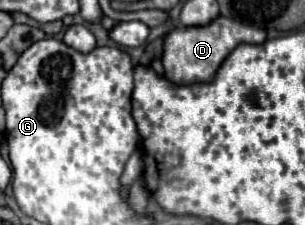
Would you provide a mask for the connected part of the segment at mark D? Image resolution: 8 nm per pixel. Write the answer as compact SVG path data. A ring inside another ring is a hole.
M216 17L212 23L198 27L176 27L164 37L164 53L162 53L164 73L174 83L212 81L220 63L238 43L262 43L264 39L266 39L264 29L256 29L228 17Z

